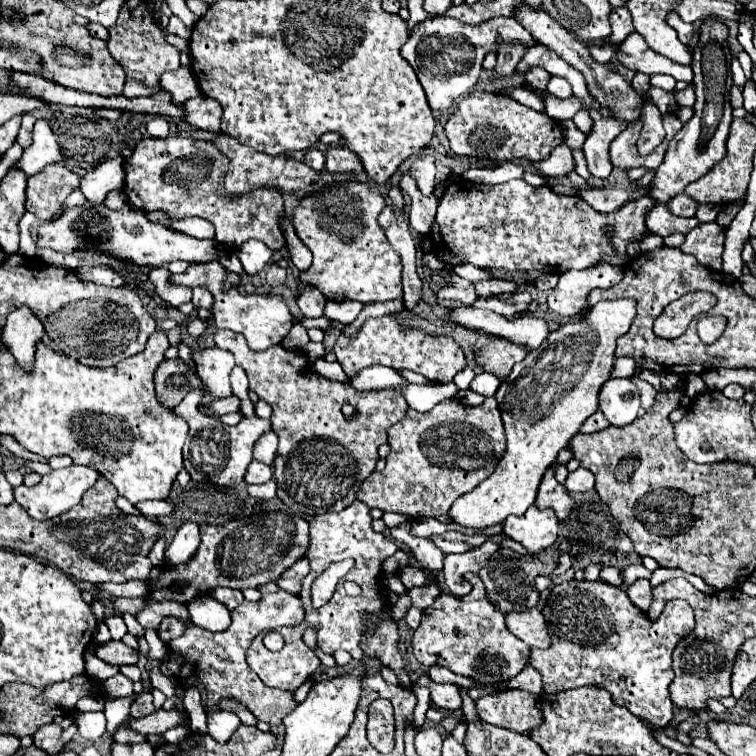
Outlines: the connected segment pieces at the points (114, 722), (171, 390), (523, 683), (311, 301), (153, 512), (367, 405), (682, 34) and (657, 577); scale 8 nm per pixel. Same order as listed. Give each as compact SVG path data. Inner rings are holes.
M133 693L128 697L114 698L105 701L104 714L107 720L107 730L113 737L118 726L126 719L130 714L130 706L132 701L138 697L139 694Z
M180 357L160 363L160 367L154 375L154 383L156 383L158 401L166 407L176 407L184 399L184 395L192 389L204 391L200 405L210 405L214 401L214 399L210 399L206 385L196 377L196 373L192 373L188 363L184 363Z
M526 665L518 677L510 679L508 683L496 685L496 687L498 689L524 689L524 691L542 695L542 679L540 679L538 671L534 667L530 667L530 665Z
M306 287L298 297L298 307L304 317L322 317L324 315L326 297L316 287Z
M147 500L135 505L137 509L150 519L167 516L174 512L174 505L163 500Z
M218 329L214 335L214 343L220 349L230 351L236 357L236 365L240 365L250 381L250 389L264 399L272 407L272 429L278 435L278 457L274 459L274 479L278 483L280 501L300 515L318 515L326 511L342 511L350 503L356 501L356 491L360 483L374 471L378 463L378 445L386 443L386 429L402 419L408 405L402 399L402 391L354 391L350 385L334 383L322 377L306 375L306 355L302 351L288 351L282 345L274 345L266 351L250 351L246 339L242 335ZM350 403L358 407L358 415L354 419L346 419L342 415L342 405Z
M670 11L670 13L666 15L666 23L677 31L678 39L682 41L684 45L688 45L692 35L694 35L694 27L692 27L692 23L685 23L682 21L682 19L678 17L676 11Z
M658 567L658 569L652 573L650 583L656 587L656 585L660 585L660 583L672 579L672 577L690 577L690 573L682 573L680 569L662 569L662 567Z

